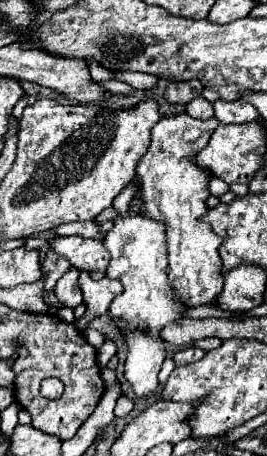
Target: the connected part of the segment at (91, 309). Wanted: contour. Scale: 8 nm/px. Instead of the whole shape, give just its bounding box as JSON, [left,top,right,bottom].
[76,270,122,329]

